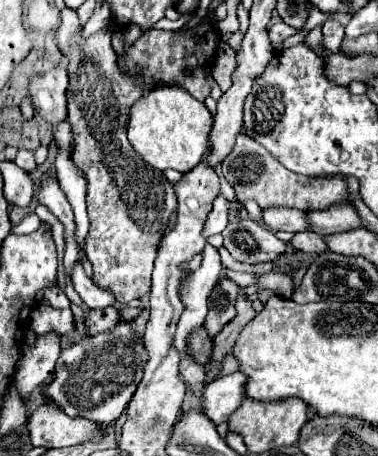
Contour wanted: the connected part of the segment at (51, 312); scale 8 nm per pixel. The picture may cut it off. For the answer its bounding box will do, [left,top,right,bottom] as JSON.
[30,305,74,335]

